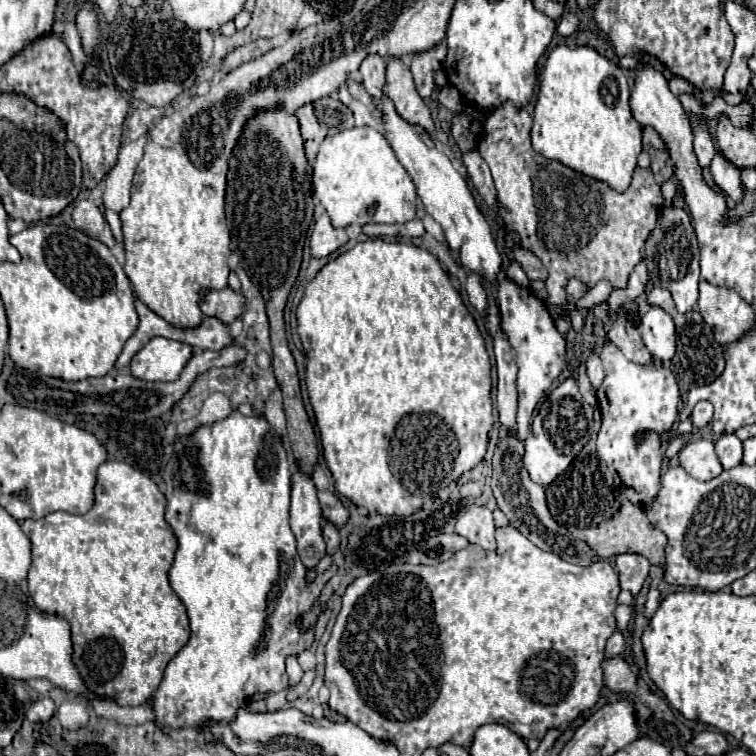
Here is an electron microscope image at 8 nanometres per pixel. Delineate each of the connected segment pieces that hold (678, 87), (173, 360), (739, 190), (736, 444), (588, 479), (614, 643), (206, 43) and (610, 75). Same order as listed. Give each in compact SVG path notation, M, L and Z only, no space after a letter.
M672 78L672 82L670 82L670 90L672 90L672 94L674 96L678 96L678 94L682 94L682 92L692 92L692 84L690 82L686 82L684 78Z
M152 338L130 360L130 374L136 380L146 382L172 382L178 378L192 350L188 344L180 344L166 338Z
M718 152L710 164L710 172L712 172L714 184L718 186L718 190L722 194L730 196L732 200L742 200L744 188L742 188L742 180L740 180L740 168L736 168L732 162L728 162Z
M722 434L716 440L716 454L726 470L734 468L734 466L742 464L742 454L744 454L742 442L734 434Z
M592 438L576 460L568 466L568 470L558 476L550 486L546 486L546 500L554 520L560 526L578 538L584 540L600 558L610 558L616 554L634 552L646 556L654 566L662 566L666 562L666 536L650 526L644 510L638 510L612 482L606 478L606 472L596 458L596 440Z
M615 630L615 632L612 634L612 636L608 639L606 643L605 657L611 658L612 656L621 655L624 649L624 637L620 631Z
M200 30L198 37L200 58L206 61L212 54L214 34L208 30Z
M556 46L548 54L540 76L530 134L534 150L606 182L616 192L626 192L642 152L642 126L634 120L628 98L628 82L620 66L588 46Z

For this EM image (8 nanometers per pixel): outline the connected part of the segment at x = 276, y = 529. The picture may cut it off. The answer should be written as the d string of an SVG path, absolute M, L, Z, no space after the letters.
M234 410L228 418L224 418L222 422L214 422L210 426L202 426L198 428L194 434L190 436L178 436L176 444L174 444L174 456L170 458L170 462L164 468L164 482L166 482L166 522L170 524L176 540L178 540L178 550L174 556L174 564L168 572L170 578L170 586L176 592L176 596L182 600L182 604L188 610L188 618L190 618L190 640L188 644L170 660L170 664L166 666L164 678L158 686L158 690L154 692L154 714L156 714L156 724L160 728L172 728L172 730L180 730L184 726L190 728L202 728L202 726L210 726L212 722L234 722L236 714L240 708L246 706L246 700L250 696L254 696L256 692L282 692L288 686L288 674L286 674L286 658L288 656L300 656L300 652L308 650L314 642L314 628L304 628L300 626L300 620L304 614L310 612L312 604L318 600L324 584L338 574L338 566L332 564L326 572L322 572L314 582L306 580L306 566L302 564L298 550L296 550L296 538L290 530L290 464L288 464L288 456L286 450L280 442L280 438L274 434L274 430L268 426L264 416L242 416L238 410Z

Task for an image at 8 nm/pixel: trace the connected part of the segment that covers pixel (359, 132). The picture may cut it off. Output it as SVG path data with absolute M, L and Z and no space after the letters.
M362 126L362 128L352 128L338 132L336 136L328 136L316 156L314 162L314 196L318 202L326 208L332 226L334 228L346 228L350 224L404 224L408 220L416 218L416 188L412 184L412 178L404 170L404 166L398 162L392 146L388 140L382 136L380 130Z

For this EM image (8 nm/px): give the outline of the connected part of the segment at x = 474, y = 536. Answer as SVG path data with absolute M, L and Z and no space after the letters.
M468 506L456 522L456 534L464 536L470 544L478 544L484 550L496 550L494 520L486 506Z

